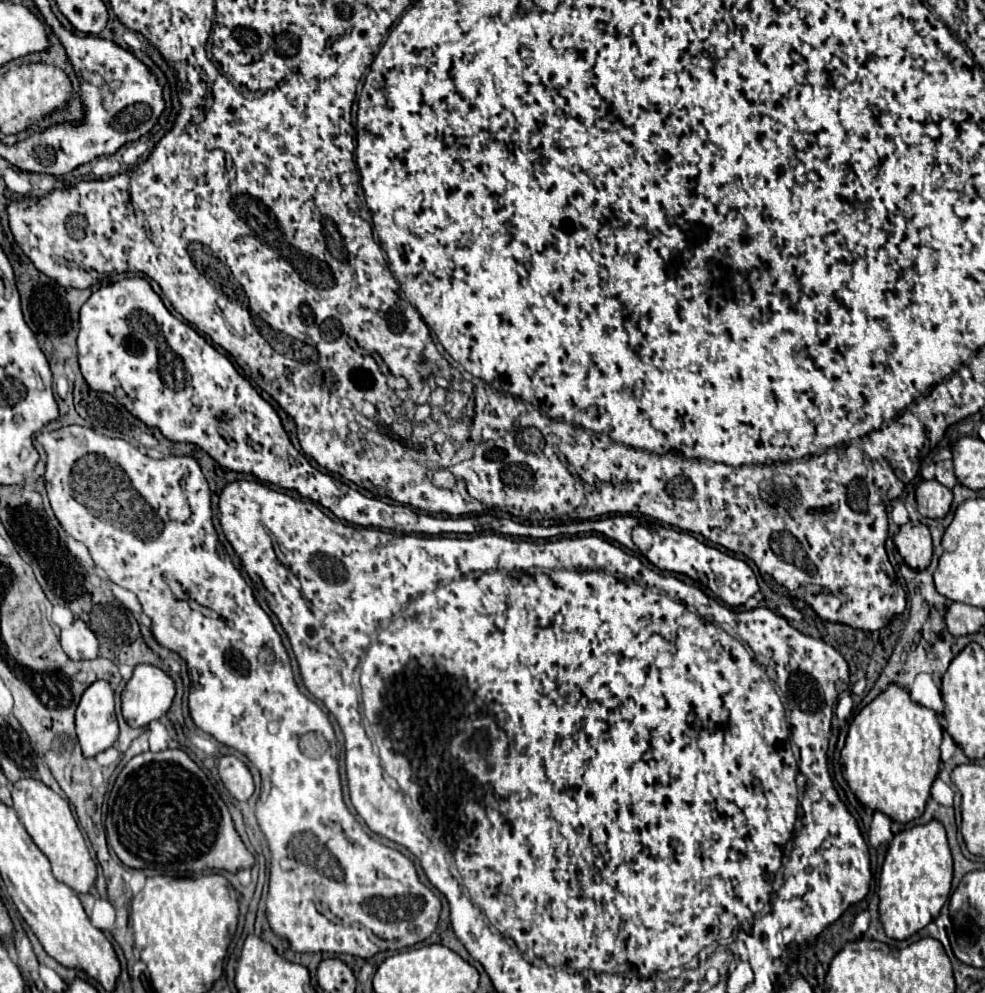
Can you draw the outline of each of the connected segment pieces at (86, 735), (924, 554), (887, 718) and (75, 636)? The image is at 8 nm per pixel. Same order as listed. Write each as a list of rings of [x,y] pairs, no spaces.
[[[105,679],[91,683],[81,695],[75,725],[85,757],[95,757],[117,741],[119,727],[113,707],[113,689]]]
[[[909,521],[907,525],[903,525],[895,535],[895,547],[909,567],[917,571],[929,567],[933,557],[933,547],[931,547],[931,533],[927,525],[919,521],[917,523]]]
[[[891,685],[867,703],[851,721],[841,751],[843,777],[855,797],[873,811],[881,811],[899,823],[919,819],[939,773],[941,737],[943,729],[937,715],[931,709],[913,703],[909,691]]]
[[[75,617],[69,629],[61,631],[61,647],[71,659],[93,659],[99,655],[95,633],[79,617]]]

